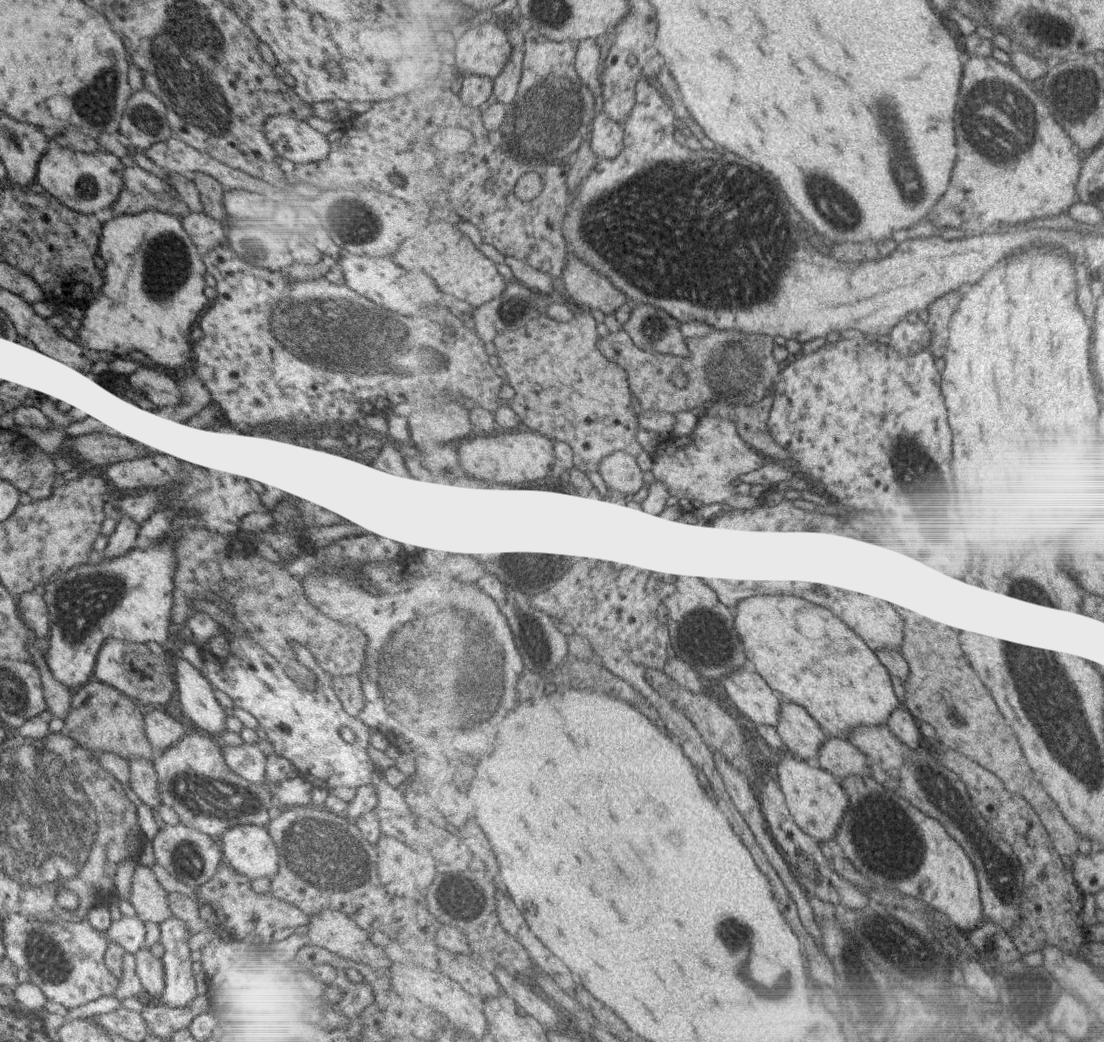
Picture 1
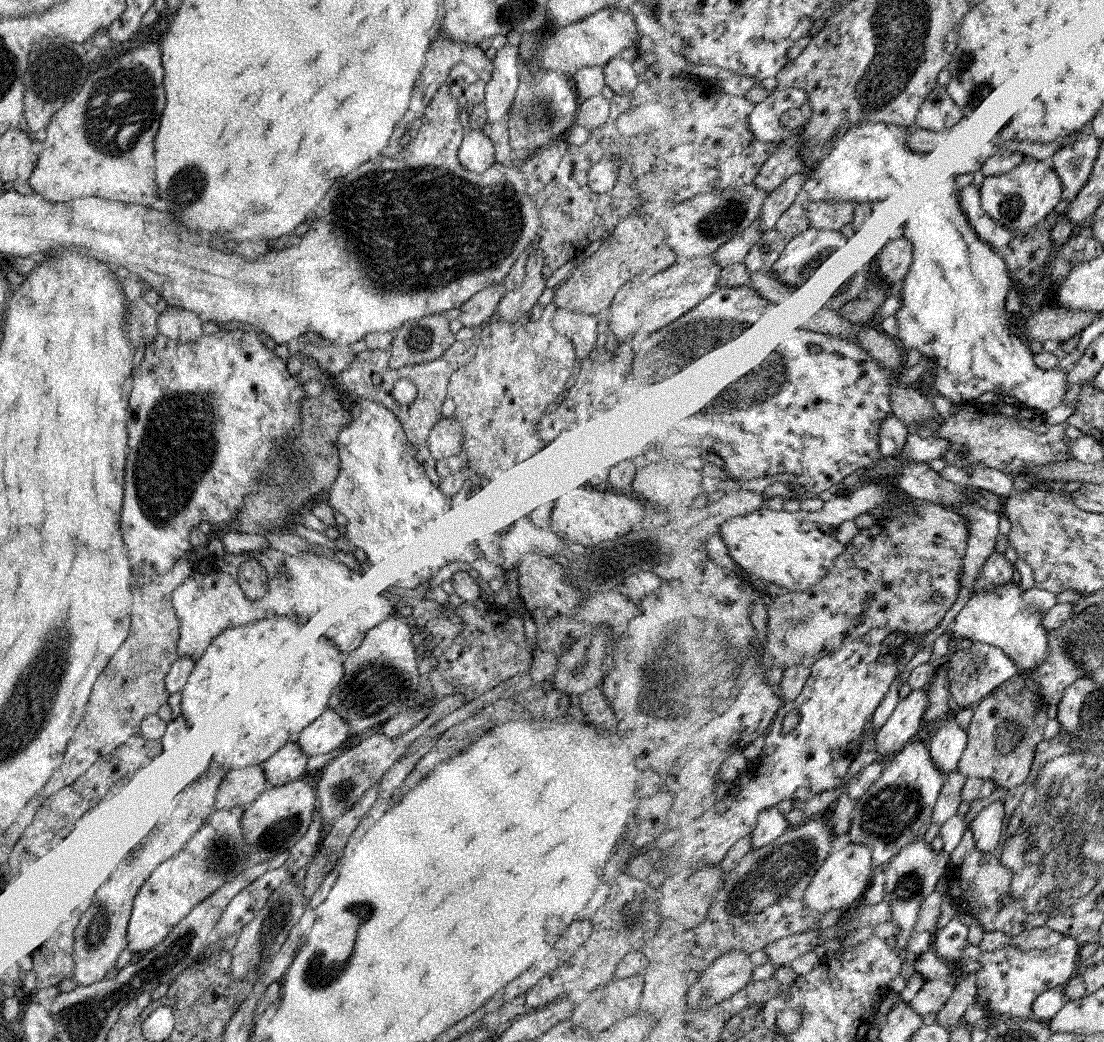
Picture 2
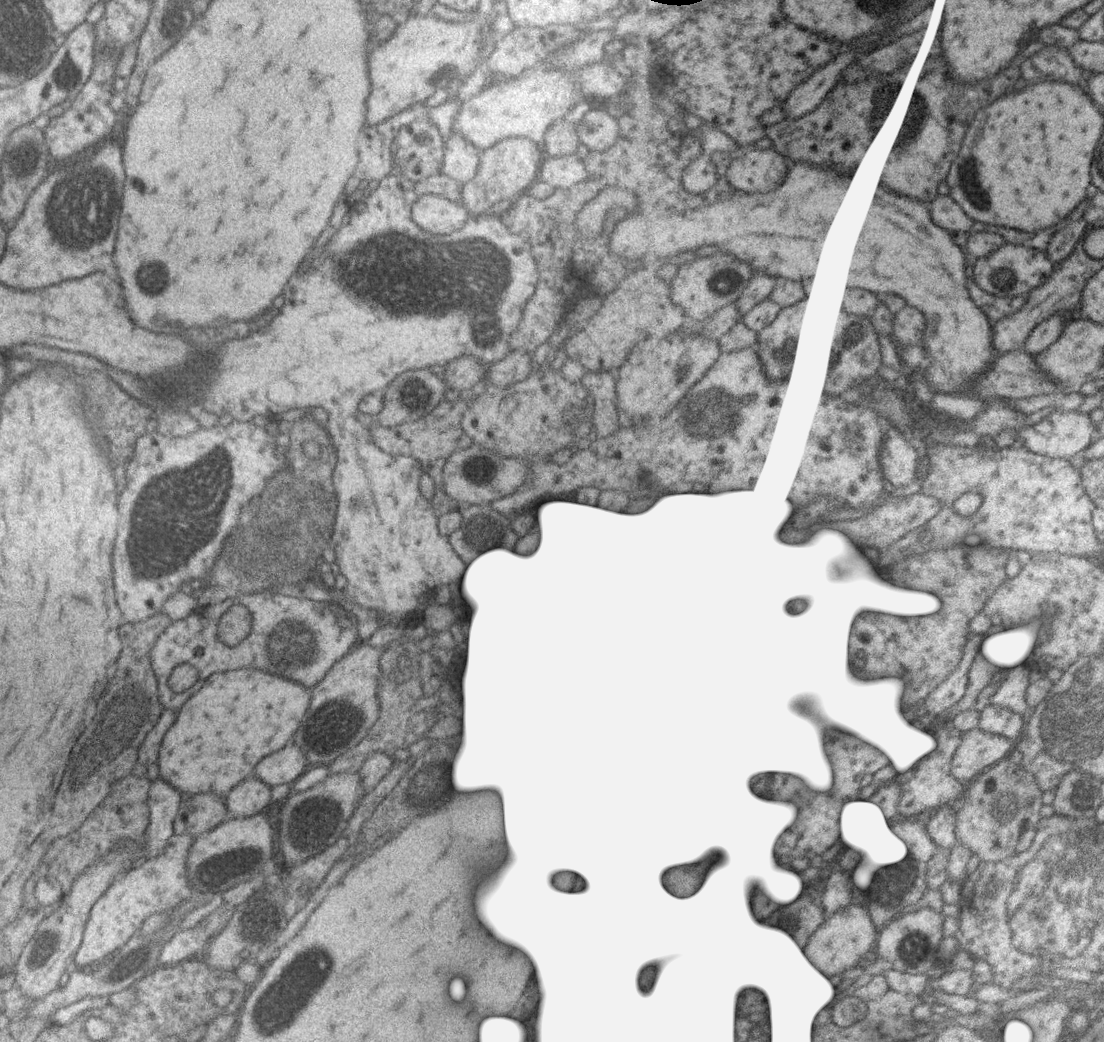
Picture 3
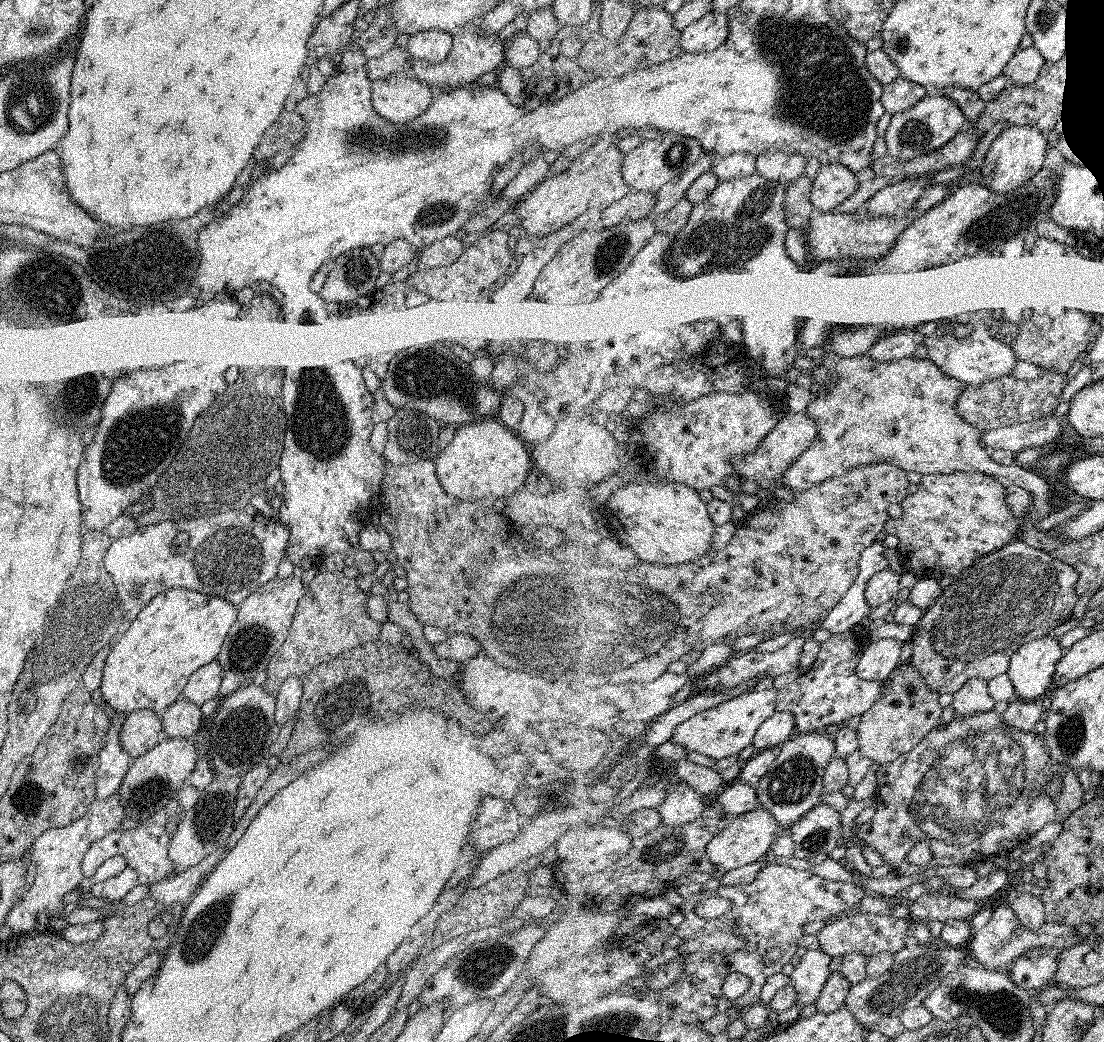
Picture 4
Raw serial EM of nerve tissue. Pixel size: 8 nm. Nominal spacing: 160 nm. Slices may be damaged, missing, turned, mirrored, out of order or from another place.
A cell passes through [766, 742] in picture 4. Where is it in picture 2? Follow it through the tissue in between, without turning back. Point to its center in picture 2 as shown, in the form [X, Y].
[905, 723]

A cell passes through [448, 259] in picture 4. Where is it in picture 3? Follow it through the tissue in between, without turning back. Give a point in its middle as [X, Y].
[515, 367]

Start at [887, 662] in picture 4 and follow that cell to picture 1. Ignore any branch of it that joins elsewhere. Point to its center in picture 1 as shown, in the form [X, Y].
[144, 676]

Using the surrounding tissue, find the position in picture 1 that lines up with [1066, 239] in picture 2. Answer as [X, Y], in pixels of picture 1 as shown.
[36, 218]

